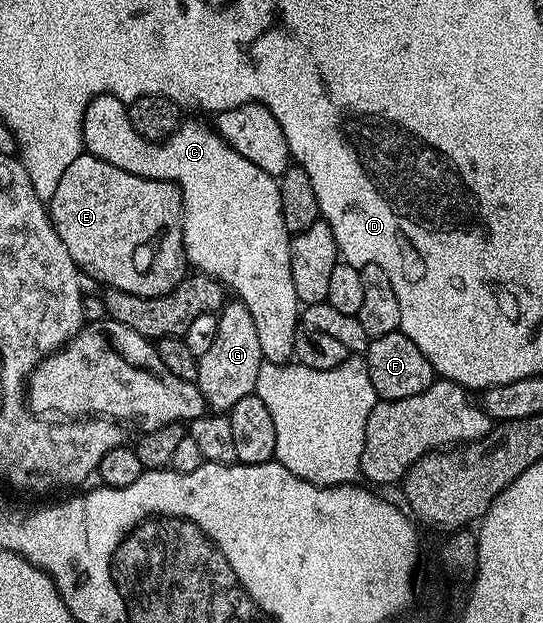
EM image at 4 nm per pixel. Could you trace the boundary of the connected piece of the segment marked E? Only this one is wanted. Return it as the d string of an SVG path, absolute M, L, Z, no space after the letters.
M84 154L73 158L65 174L61 174L61 183L49 201L49 215L75 265L86 275L88 272L93 279L100 280L100 285L142 297L164 296L182 282L188 271L187 255L183 253L183 196L167 180L138 176Z

